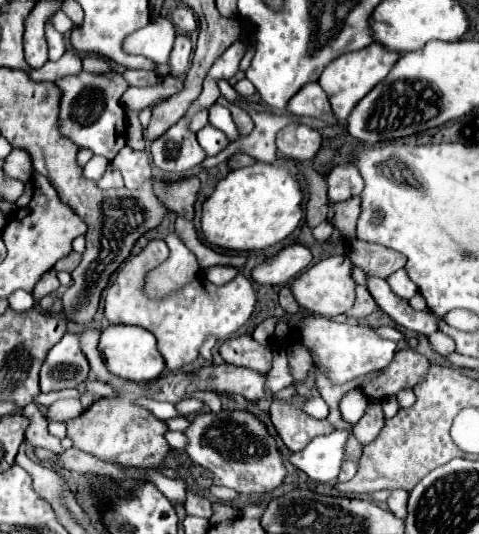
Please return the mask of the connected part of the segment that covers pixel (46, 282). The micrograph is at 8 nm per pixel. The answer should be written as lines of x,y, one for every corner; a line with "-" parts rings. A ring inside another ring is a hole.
49,270
47,274
43,274
43,278
37,282
37,286
35,286
35,290
33,290
33,298
35,298
35,302
39,302
43,296
55,292
57,288
59,288
57,274
55,274
55,270

